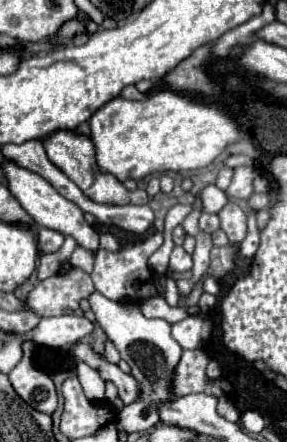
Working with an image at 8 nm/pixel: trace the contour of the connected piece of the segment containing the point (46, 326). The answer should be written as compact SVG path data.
M66 314L66 316L56 316L56 318L42 318L40 324L30 332L30 340L36 344L46 344L46 346L66 346L82 340L84 336L92 334L96 324L88 320L86 316L76 316L76 314Z

